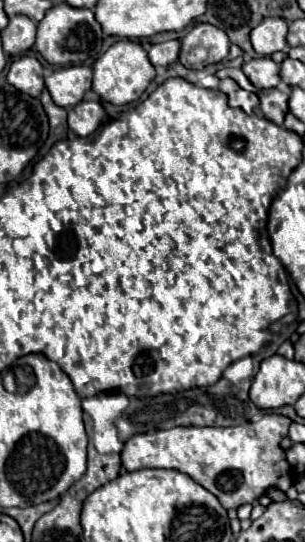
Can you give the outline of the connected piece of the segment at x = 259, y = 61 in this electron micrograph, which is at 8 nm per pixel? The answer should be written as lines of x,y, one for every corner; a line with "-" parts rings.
252,58
242,70
256,88
276,88
282,82
280,66
272,58

